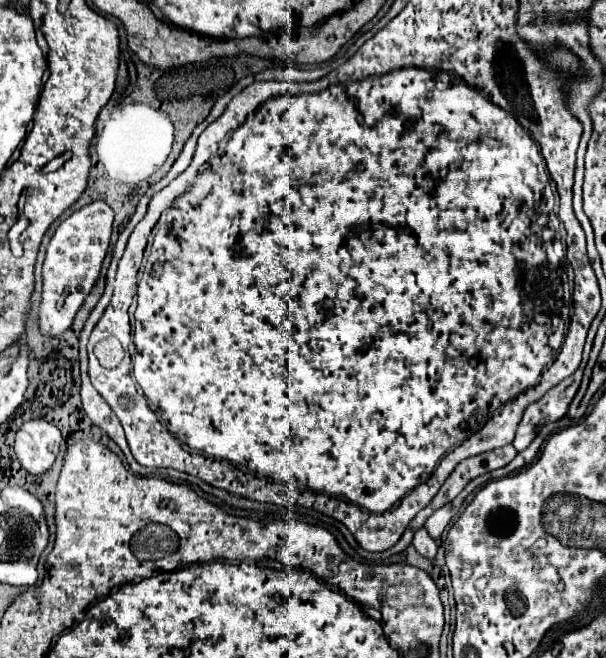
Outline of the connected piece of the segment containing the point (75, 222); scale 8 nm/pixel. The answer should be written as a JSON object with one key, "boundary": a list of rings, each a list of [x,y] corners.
{"boundary":[[[101,200],[83,206],[59,224],[47,246],[47,256],[43,262],[43,296],[37,320],[39,332],[43,336],[57,338],[71,328],[77,310],[93,290],[93,284],[99,280],[101,266],[111,242],[111,224],[113,210]]]}

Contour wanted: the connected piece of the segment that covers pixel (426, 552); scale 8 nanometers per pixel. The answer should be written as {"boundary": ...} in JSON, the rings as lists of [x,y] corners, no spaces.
{"boundary":[[[419,528],[419,530],[415,532],[415,536],[413,536],[413,546],[415,546],[415,550],[417,550],[421,556],[425,556],[425,558],[429,558],[429,560],[433,560],[435,554],[437,554],[437,544],[435,544],[435,540],[429,536],[429,532],[425,532],[425,528]]]}

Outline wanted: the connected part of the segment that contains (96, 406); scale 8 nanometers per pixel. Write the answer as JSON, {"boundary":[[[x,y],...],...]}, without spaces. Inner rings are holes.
{"boundary":[[[79,354],[81,358],[81,400],[83,400],[83,410],[85,414],[91,418],[91,422],[95,426],[99,426],[103,432],[107,432],[107,436],[123,450],[131,470],[133,470],[133,456],[131,456],[131,450],[129,450],[129,444],[125,440],[125,434],[123,434],[123,426],[121,422],[117,420],[117,416],[113,414],[113,410],[109,408],[109,404],[95,392],[91,380],[89,380],[89,374],[87,374],[87,354]]]}

